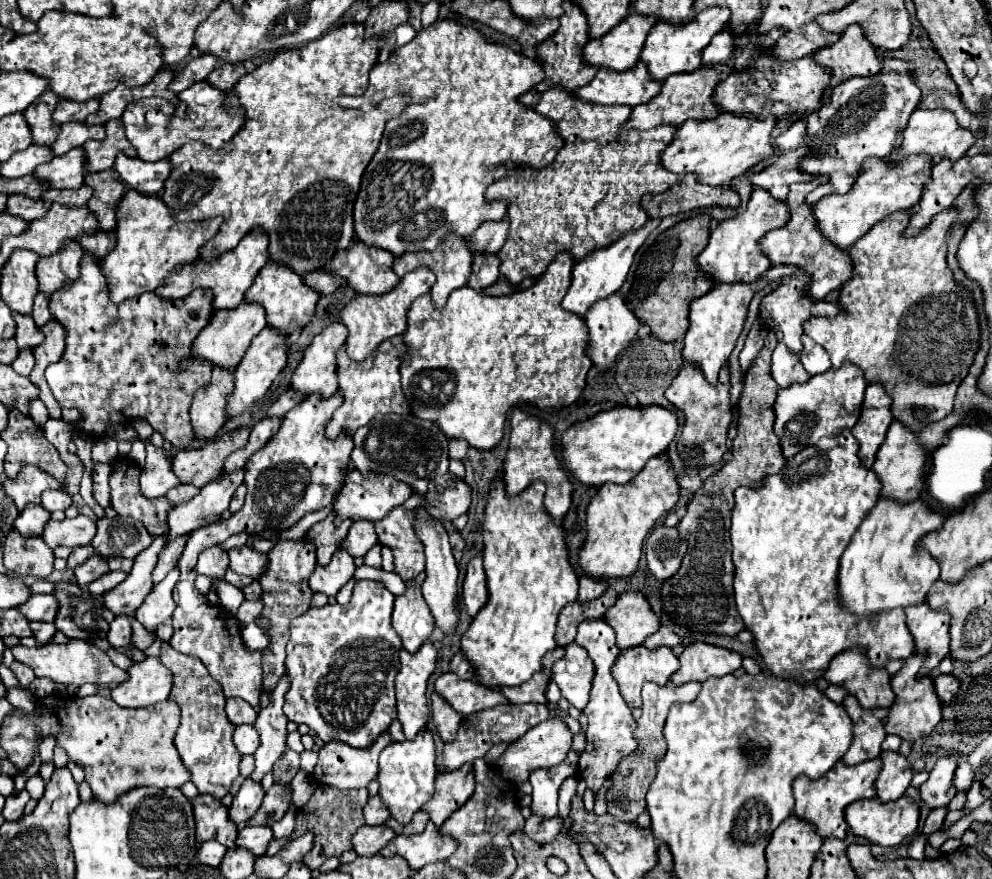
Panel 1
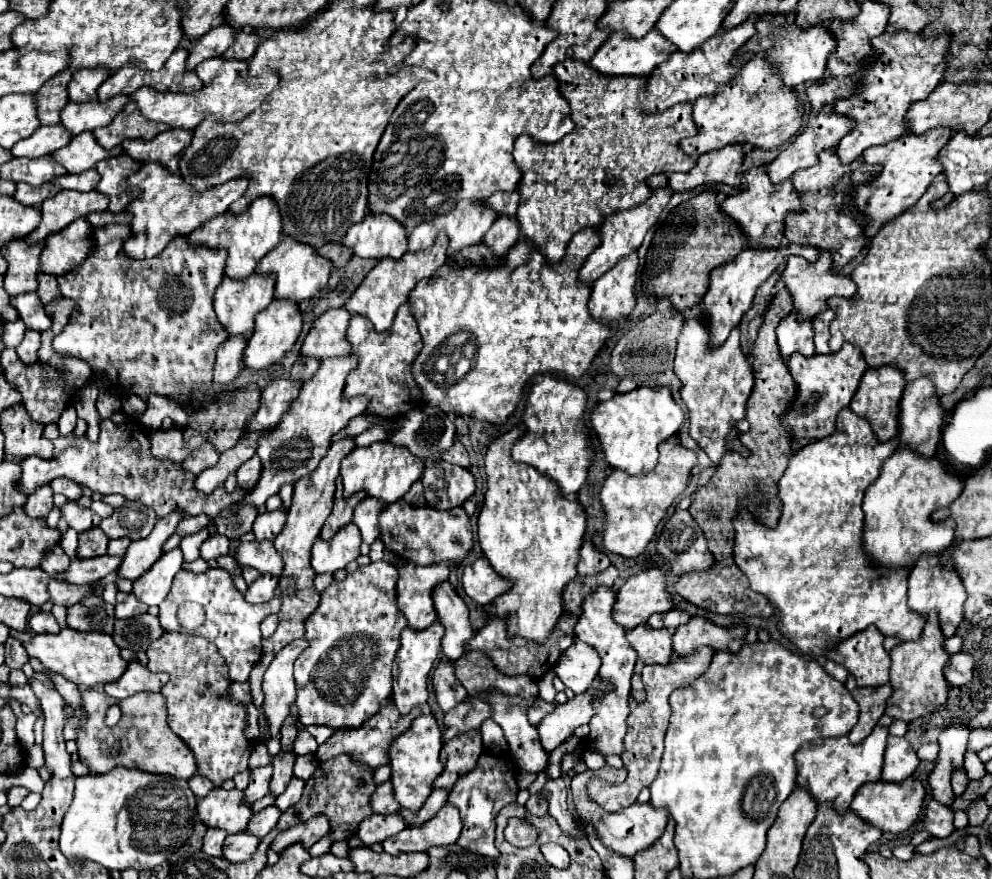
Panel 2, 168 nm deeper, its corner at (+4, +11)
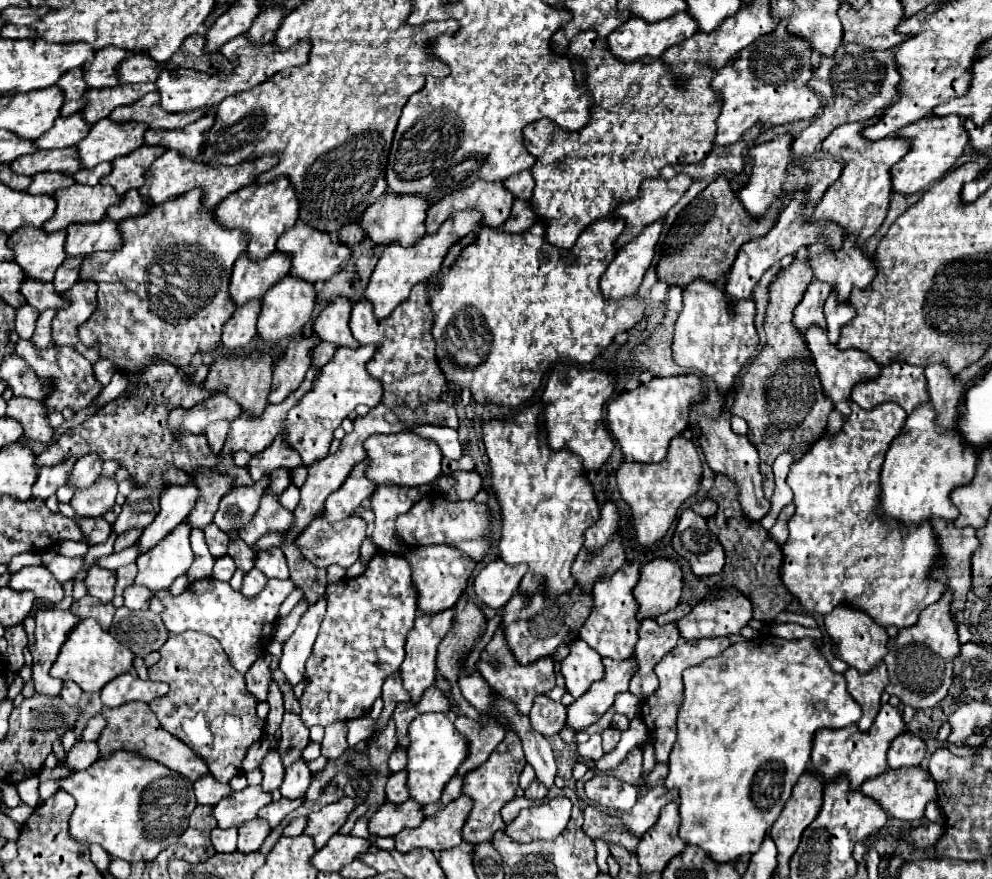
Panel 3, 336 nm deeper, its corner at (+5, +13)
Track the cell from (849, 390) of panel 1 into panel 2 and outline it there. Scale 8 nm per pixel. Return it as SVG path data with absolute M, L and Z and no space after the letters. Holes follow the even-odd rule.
M844 344L838 352L814 354L814 358L792 354L786 360L786 366L796 382L796 398L790 402L788 410L780 416L780 424L790 430L790 436L794 440L802 440L802 438L816 440L832 434L838 412L848 408L852 396L858 390L858 382L864 370L868 368L860 348L852 344Z

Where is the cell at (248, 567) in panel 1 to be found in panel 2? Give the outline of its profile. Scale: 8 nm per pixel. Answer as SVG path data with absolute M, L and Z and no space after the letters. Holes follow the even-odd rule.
M240 542L234 548L234 560L240 566L252 566L264 574L268 572L274 576L280 576L284 566L272 542Z

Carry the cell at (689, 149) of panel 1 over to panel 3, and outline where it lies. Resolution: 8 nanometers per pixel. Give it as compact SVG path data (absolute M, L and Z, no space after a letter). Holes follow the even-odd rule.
M781 20L771 34L755 40L755 44L751 44L751 48L743 48L743 52L739 52L739 56L735 56L735 60L731 60L731 64L727 64L727 68L721 68L711 82L713 90L717 90L723 98L721 114L717 118L715 144L729 146L729 144L737 142L757 120L761 120L763 126L787 124L793 120L811 120L823 106L823 100L809 88L809 80L811 80L811 72L813 72L811 58L813 58L811 48L807 48L807 44L803 44L803 40L799 40L799 36L791 36L787 32L787 20Z

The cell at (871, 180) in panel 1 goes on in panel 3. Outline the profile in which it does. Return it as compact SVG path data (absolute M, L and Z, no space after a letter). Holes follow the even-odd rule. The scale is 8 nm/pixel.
M949 114L949 116L927 116L923 120L913 122L911 126L905 126L897 132L899 136L907 136L911 140L911 150L891 168L893 178L893 190L903 194L915 194L933 182L941 180L957 162L957 158L965 152L969 144L967 130L963 128L961 116Z

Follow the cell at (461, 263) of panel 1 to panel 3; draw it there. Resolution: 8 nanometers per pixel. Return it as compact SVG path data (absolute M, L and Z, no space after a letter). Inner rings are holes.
M475 180L475 184L461 188L459 192L453 192L445 200L435 202L431 206L429 214L439 214L439 224L441 224L449 216L447 208L453 208L453 212L475 208L475 210L483 212L485 226L499 228L509 218L513 200L515 200L515 196L511 196L511 192L507 192L507 188L503 188L503 184Z

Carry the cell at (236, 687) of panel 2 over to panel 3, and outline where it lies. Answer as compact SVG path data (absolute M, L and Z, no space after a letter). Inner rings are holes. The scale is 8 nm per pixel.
M259 656L259 660L255 660L255 664L249 668L249 672L245 674L245 682L247 682L247 690L259 700L267 700L269 694L269 684L271 684L271 656Z

